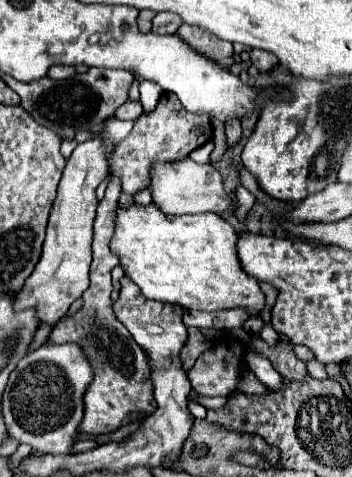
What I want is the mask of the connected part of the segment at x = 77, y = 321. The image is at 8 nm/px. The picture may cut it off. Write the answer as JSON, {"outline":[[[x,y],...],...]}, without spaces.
{"outline":[[[111,174],[105,190],[105,198],[99,202],[95,218],[95,238],[93,238],[93,262],[91,262],[91,286],[83,294],[83,308],[71,316],[57,322],[51,332],[49,342],[75,342],[79,344],[91,366],[95,370],[95,380],[85,392],[85,418],[79,426],[85,434],[111,434],[117,428],[139,420],[141,414],[151,414],[155,406],[153,384],[151,384],[151,366],[147,354],[131,338],[127,328],[115,318],[111,308],[111,270],[119,264],[119,258],[111,254],[109,242],[115,230],[115,206],[121,194],[121,178]]]}

